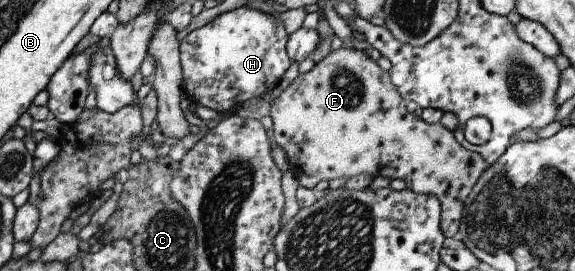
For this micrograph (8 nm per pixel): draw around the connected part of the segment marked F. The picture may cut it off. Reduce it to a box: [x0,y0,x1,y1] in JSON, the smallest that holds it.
[269,47,487,239]

